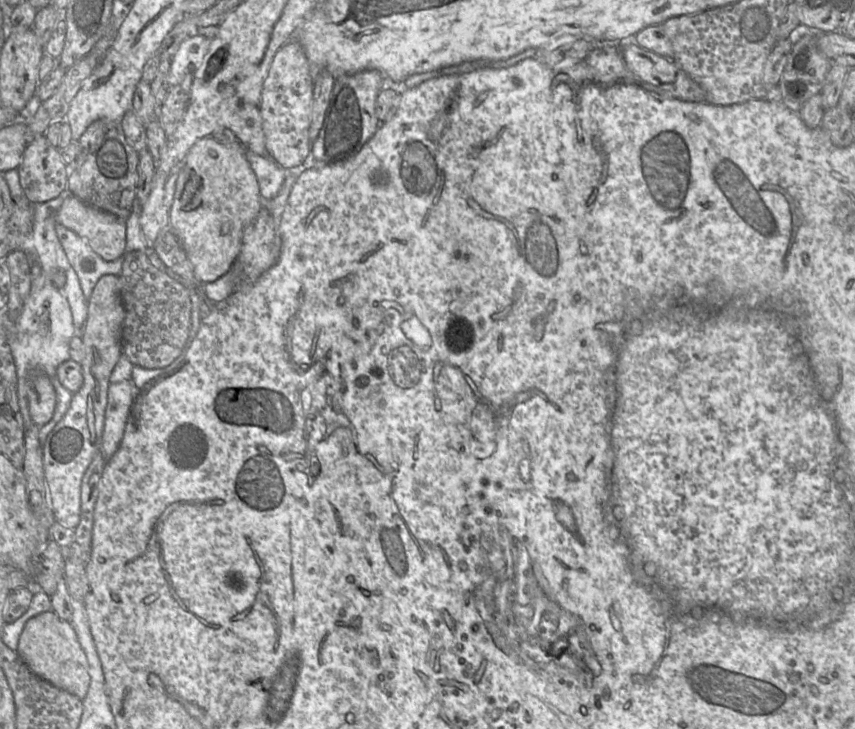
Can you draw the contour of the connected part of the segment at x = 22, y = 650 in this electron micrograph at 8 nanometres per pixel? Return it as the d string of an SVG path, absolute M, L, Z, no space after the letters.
M47 611L29 619L20 635L17 653L38 677L63 689L81 701L87 694L90 673L86 655L69 621L60 619L54 611Z

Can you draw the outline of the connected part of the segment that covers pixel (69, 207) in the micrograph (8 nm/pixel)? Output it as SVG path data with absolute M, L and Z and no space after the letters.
M74 195L64 198L56 214L56 223L62 224L83 238L105 261L114 261L125 253L126 247L126 220L114 214L97 209Z

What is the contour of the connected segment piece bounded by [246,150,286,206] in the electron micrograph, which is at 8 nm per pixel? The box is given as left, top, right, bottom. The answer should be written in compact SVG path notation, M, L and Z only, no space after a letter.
M246 150L246 157L256 175L264 206L264 201L269 202L278 194L286 171L271 158L260 156L250 150Z

